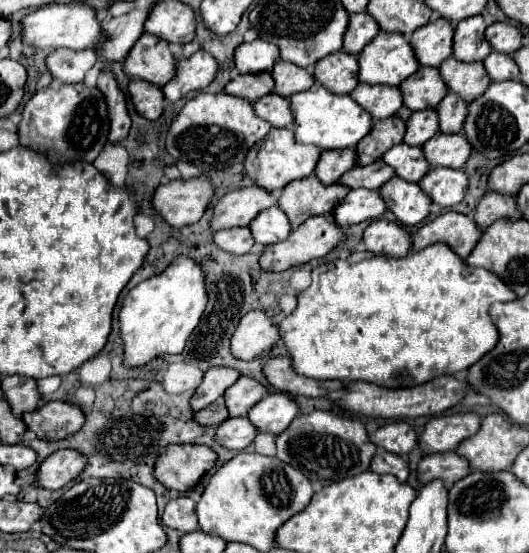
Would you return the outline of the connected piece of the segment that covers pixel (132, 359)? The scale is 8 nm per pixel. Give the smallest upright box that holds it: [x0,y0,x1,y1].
[118,257,204,369]

